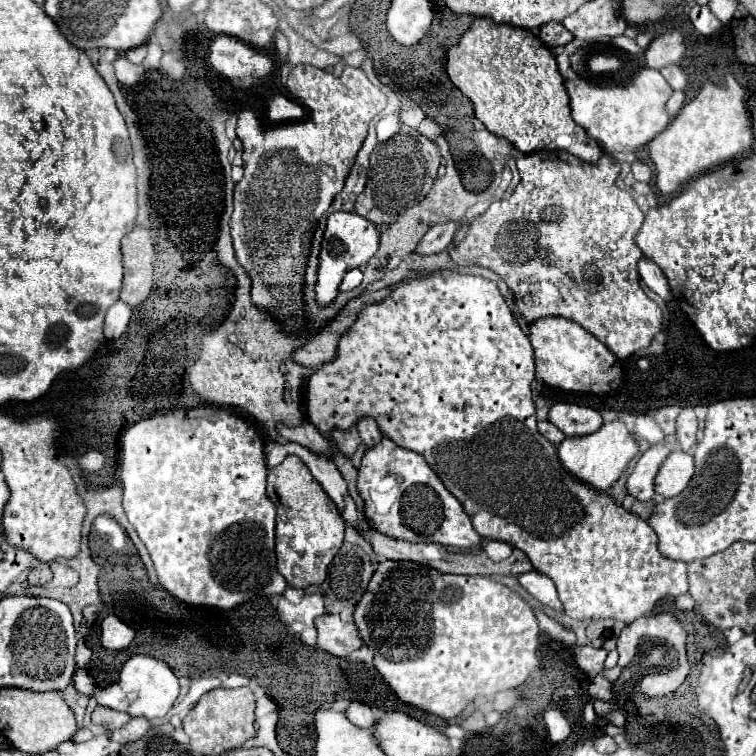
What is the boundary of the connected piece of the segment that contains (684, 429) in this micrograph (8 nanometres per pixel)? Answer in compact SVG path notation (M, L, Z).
M685 408L677 418L677 434L675 434L679 446L685 452L691 450L693 444L697 442L697 430L699 430L699 424L697 424L693 408Z

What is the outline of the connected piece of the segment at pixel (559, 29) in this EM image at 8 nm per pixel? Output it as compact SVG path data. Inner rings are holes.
M547 22L539 28L539 38L545 46L555 48L555 46L569 44L573 40L573 34L561 22Z

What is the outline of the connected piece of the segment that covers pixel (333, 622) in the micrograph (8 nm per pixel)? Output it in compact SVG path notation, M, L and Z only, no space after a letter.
M323 614L315 620L319 630L317 646L333 656L349 656L363 646L353 622L343 622L339 614Z

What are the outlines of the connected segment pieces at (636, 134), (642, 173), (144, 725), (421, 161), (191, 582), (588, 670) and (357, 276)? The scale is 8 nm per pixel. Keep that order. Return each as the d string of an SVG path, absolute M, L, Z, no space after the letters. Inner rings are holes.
M643 68L625 86L599 88L587 80L565 80L565 88L571 100L571 118L585 128L585 132L595 138L607 154L635 152L639 146L653 140L653 136L661 134L671 122L665 104L673 90L661 72L653 68Z
M635 160L635 162L631 164L631 170L633 170L635 180L639 180L639 182L651 182L653 170L651 170L647 164L643 164L641 160Z
M131 718L129 724L125 724L125 728L119 728L119 730L113 732L113 740L123 746L123 744L129 744L129 742L135 742L135 740L143 738L149 730L151 730L149 720L145 720L145 718Z
M401 126L401 130L387 142L377 144L371 156L373 162L367 172L367 186L355 202L355 212L373 220L375 224L391 224L399 218L399 214L419 204L429 194L437 178L441 154L433 140L421 136L415 128Z
M213 406L145 418L121 434L123 510L147 546L163 588L181 602L231 610L259 596L283 594L287 588L287 580L277 572L275 504L265 492L267 464L263 448L265 440L253 422Z
M579 646L579 648L575 648L575 662L591 678L603 672L605 656L607 656L605 648L595 648L595 646Z
M353 268L353 270L349 270L349 272L343 276L343 280L341 280L341 284L339 284L339 290L349 292L349 290L357 288L357 286L361 284L361 280L363 280L363 272L361 272L359 268Z

